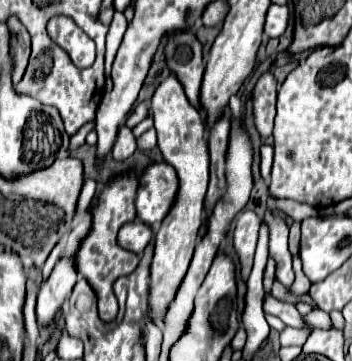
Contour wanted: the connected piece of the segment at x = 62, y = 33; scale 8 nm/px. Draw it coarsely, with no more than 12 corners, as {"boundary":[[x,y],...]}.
{"boundary":[[53,16],[47,32],[79,69],[90,67],[95,43],[69,16]]}

